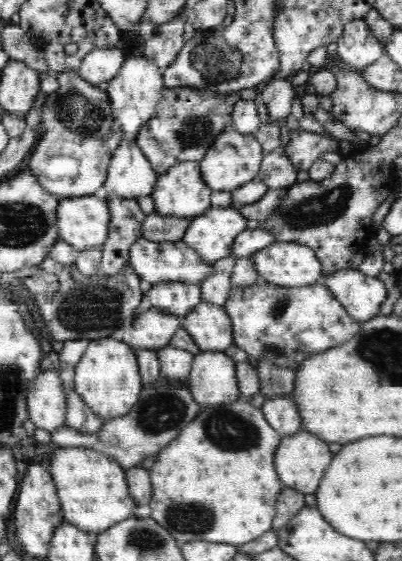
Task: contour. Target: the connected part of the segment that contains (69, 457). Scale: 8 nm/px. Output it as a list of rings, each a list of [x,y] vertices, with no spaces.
[[[58,448],[50,457],[51,474],[58,488],[63,518],[88,533],[103,533],[134,516],[138,502],[130,494],[126,469],[113,458],[87,448]]]

